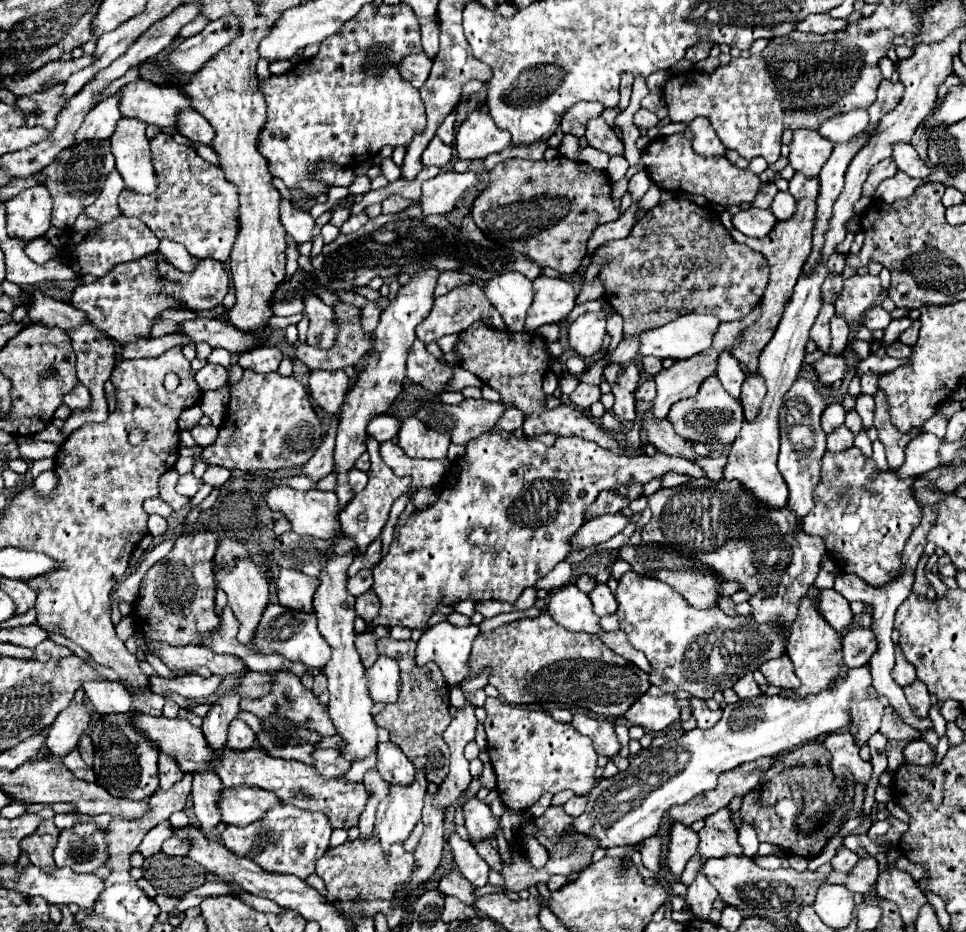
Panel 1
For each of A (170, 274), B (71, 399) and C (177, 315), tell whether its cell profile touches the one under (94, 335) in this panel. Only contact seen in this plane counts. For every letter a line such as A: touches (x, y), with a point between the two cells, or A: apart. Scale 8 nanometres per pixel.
A: touches (101, 331)
B: touches (90, 398)
C: apart

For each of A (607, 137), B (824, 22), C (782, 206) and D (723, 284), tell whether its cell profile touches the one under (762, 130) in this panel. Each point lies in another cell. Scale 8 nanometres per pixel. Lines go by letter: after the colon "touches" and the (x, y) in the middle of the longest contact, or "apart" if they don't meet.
A: apart
B: touches (822, 33)
C: apart
D: apart

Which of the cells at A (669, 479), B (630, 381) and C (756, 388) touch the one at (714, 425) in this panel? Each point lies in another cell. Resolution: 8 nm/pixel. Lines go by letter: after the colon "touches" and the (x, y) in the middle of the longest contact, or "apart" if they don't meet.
A: apart
B: apart
C: touches (742, 409)

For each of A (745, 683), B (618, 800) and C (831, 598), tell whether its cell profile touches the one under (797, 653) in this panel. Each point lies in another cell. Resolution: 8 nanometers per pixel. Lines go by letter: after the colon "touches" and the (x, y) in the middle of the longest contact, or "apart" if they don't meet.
A: apart
B: touches (814, 692)
C: touches (822, 616)

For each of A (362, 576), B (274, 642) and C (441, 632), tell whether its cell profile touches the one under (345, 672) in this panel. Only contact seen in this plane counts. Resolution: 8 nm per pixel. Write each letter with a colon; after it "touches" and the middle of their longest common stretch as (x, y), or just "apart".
A: touches (348, 590)
B: touches (323, 637)
C: apart

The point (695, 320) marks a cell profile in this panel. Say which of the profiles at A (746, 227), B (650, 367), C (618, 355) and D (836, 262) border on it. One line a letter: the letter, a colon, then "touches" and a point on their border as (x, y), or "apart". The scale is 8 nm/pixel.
A: apart
B: touches (653, 356)
C: touches (639, 342)
D: apart

